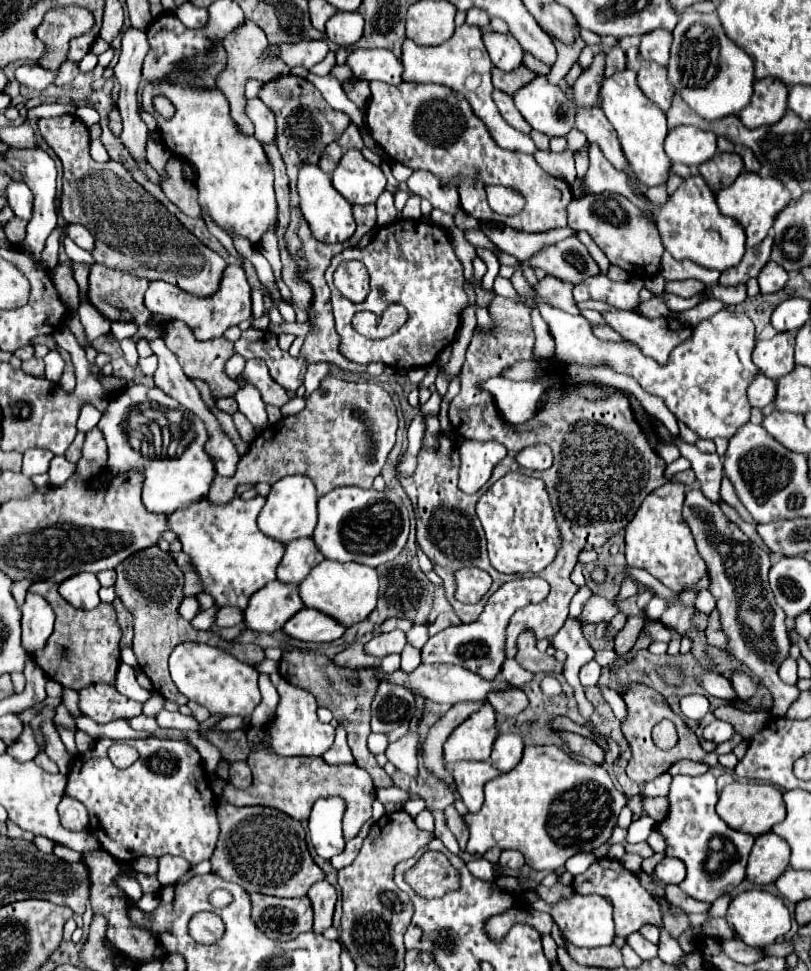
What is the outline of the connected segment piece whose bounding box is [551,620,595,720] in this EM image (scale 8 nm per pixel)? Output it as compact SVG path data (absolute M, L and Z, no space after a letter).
M567 620L565 626L561 628L561 632L555 634L555 638L551 640L551 646L555 650L561 650L561 652L567 654L567 660L563 664L563 672L561 674L565 676L567 684L571 684L575 688L575 698L577 698L581 716L589 720L589 716L593 714L593 706L585 698L583 686L581 686L577 674L579 674L581 666L585 666L587 662L591 662L595 658L595 650L585 640L583 630L581 630L581 622L579 620Z

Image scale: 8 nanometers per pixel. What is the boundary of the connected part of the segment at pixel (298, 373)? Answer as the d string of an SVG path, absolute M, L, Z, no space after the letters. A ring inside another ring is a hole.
M249 328L235 342L235 350L245 360L261 358L269 366L271 378L277 384L281 384L287 392L295 392L303 384L303 376L305 376L307 366L303 366L299 358L293 358L289 352L281 350L275 344L273 332Z

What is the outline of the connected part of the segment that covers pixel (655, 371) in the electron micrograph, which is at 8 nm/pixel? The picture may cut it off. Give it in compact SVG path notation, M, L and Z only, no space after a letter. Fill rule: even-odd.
M495 250L499 264L513 266L515 274L511 277L516 292L524 297L535 298L537 308L549 328L549 334L555 340L555 356L567 364L587 364L599 366L609 362L609 366L617 372L633 376L649 394L655 394L665 400L667 408L675 414L677 420L683 420L699 438L731 438L737 434L741 426L749 422L751 406L747 402L747 386L759 374L759 368L751 360L751 352L755 348L755 326L753 322L739 312L721 310L715 316L701 320L689 340L681 342L669 356L667 366L659 366L653 358L639 354L633 350L631 342L605 342L595 338L591 332L591 324L581 316L567 314L551 304L538 300L521 272L521 264L515 256Z

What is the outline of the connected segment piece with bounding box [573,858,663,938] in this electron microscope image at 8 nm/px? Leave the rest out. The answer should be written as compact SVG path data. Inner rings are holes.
M609 858L595 860L587 872L579 874L573 880L573 886L577 888L579 894L599 894L599 896L609 898L613 902L613 918L615 918L617 936L625 938L644 925L663 927L662 912L658 903L639 884L637 876L633 872L629 872L627 868L623 868L623 864L619 860L609 860ZM646 910L647 912L645 912Z

